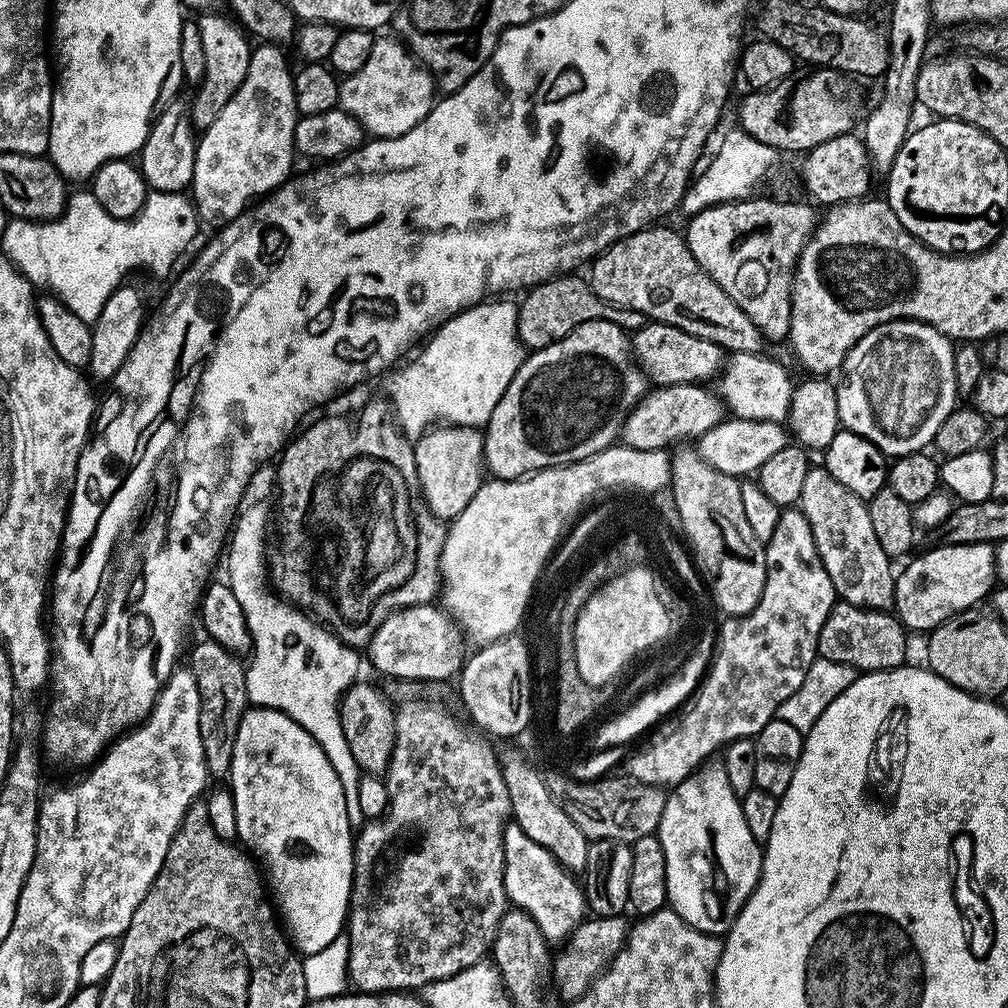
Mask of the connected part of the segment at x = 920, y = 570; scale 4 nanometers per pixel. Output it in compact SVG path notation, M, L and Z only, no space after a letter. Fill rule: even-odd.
M941 544L932 546L925 556L917 560L909 559L904 573L897 575L896 598L894 612L905 629L914 632L929 633L942 622L946 622L951 616L957 616L960 612L966 612L977 607L980 599L987 597L993 591L997 583L996 574L996 549L990 544Z

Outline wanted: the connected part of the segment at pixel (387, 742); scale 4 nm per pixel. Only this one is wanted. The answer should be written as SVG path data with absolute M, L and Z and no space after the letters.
M357 682L351 684L340 697L340 725L342 734L346 734L346 743L350 745L350 754L354 754L354 762L361 773L383 777L390 766L390 758L394 754L394 738L396 737L396 708L372 684Z

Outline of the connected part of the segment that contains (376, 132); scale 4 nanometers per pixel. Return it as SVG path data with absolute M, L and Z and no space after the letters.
M373 39L366 66L362 66L362 70L353 76L340 80L339 107L349 112L372 138L406 134L406 130L418 126L418 122L422 122L426 114L432 111L438 96L431 72L401 41L400 44L396 40Z

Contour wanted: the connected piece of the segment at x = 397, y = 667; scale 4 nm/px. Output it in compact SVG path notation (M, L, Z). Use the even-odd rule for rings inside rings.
M435 603L398 608L377 626L366 640L372 664L384 676L397 676L400 682L412 680L448 680L459 673L466 651L460 645L461 633L443 607Z

